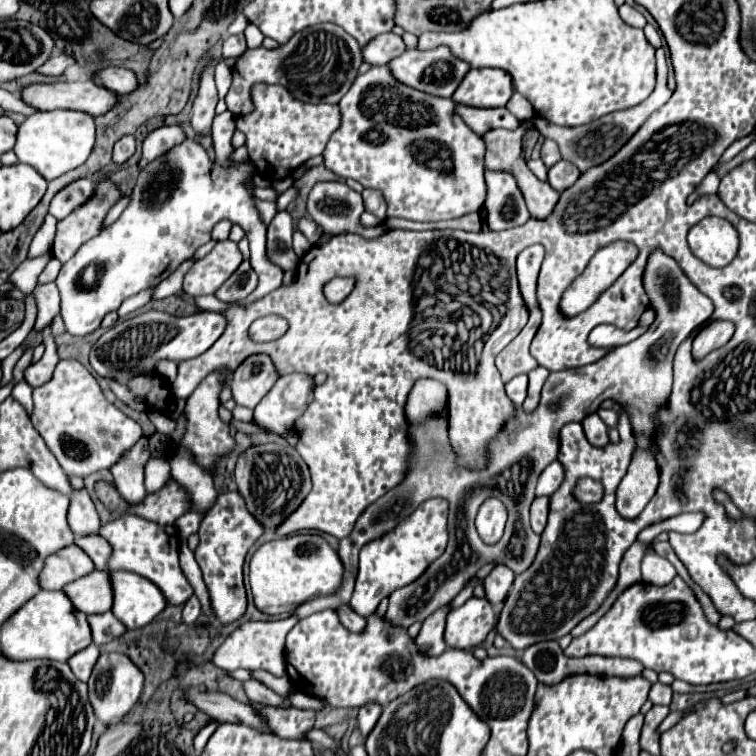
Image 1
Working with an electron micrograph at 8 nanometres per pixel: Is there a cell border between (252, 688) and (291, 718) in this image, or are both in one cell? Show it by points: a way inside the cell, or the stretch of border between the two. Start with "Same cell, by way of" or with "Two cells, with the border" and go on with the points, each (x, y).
Two cells, with the border (250, 700), (261, 702), (262, 704), (270, 705), (271, 707), (276, 707), (277, 709), (288, 709), (292, 706)

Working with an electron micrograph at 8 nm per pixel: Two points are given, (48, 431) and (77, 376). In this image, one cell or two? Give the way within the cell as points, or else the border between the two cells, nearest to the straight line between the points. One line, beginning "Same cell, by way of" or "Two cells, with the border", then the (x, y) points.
Same cell, by way of (65, 403)

